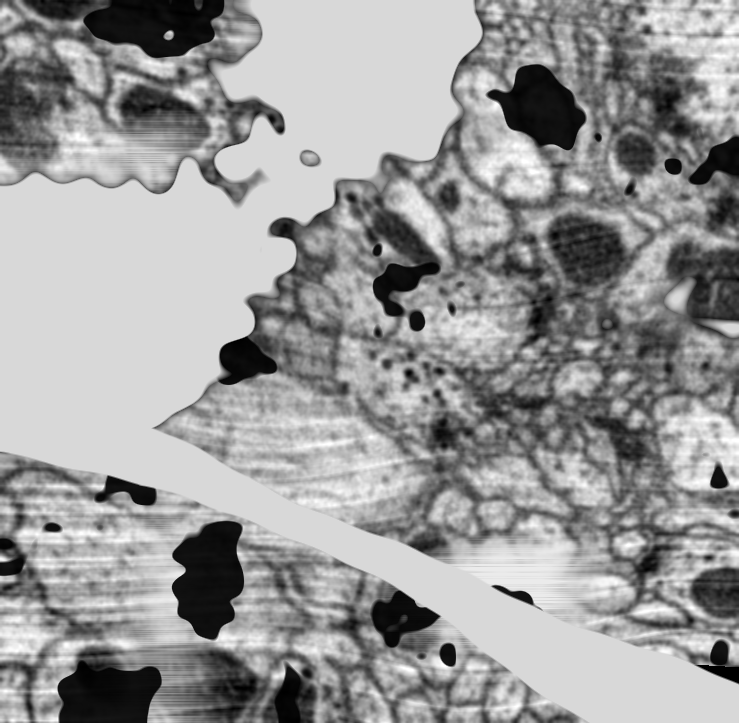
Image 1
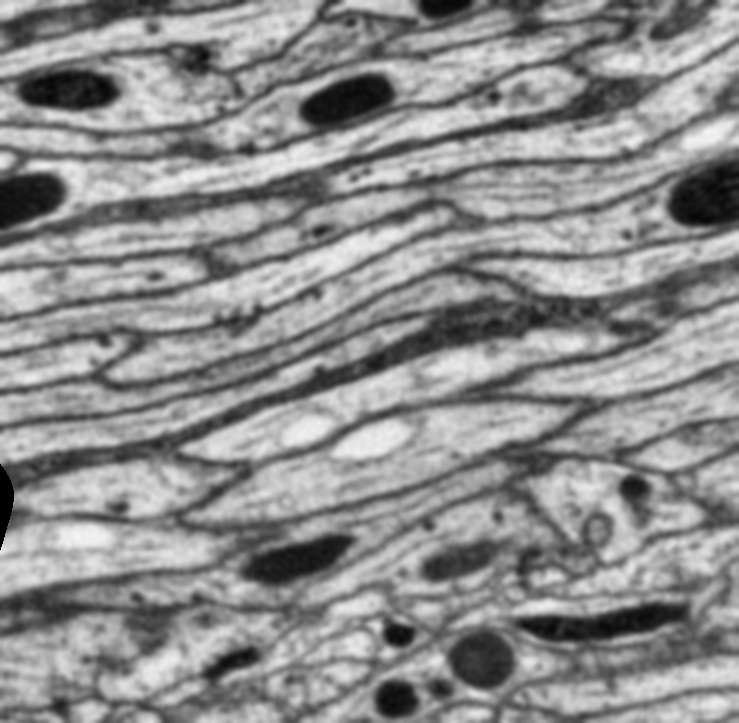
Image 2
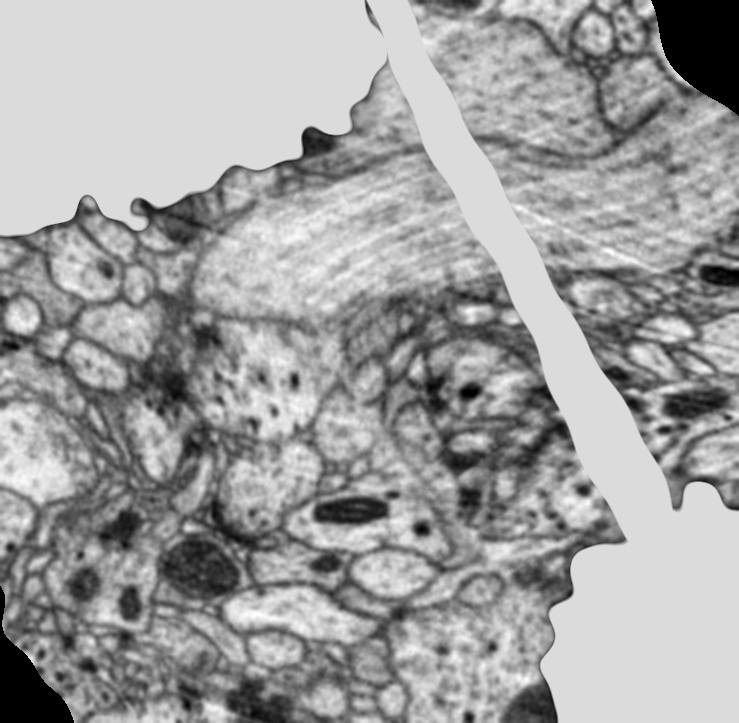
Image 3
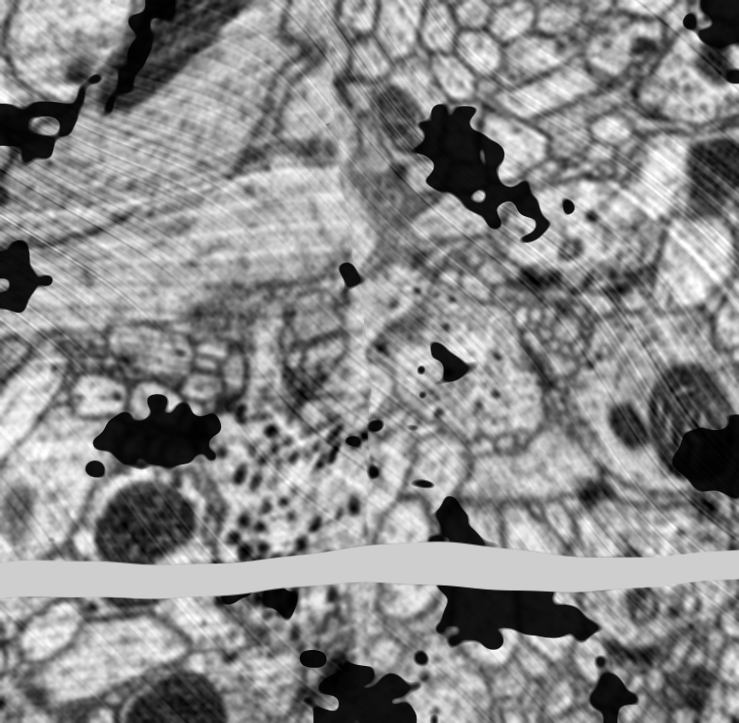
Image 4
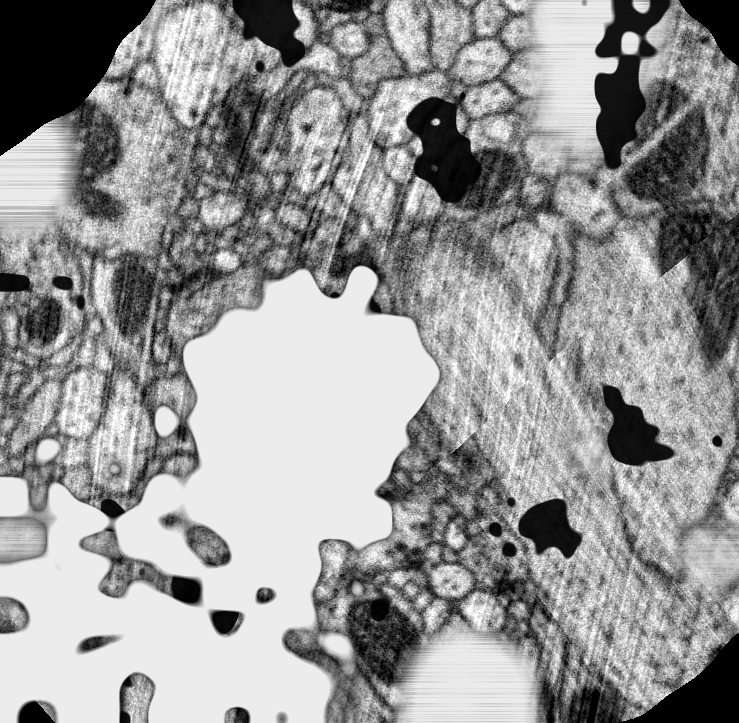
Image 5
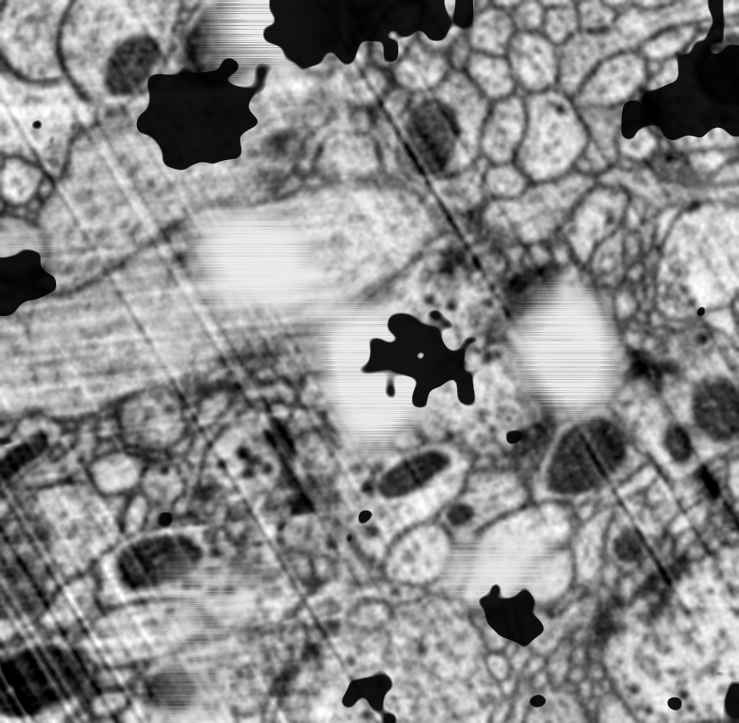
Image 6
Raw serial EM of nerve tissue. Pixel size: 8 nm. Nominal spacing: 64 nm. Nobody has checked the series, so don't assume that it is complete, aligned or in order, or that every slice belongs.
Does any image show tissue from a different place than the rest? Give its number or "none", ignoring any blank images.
2

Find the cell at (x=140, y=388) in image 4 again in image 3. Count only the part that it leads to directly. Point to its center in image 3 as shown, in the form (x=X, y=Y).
(x=650, y=353)

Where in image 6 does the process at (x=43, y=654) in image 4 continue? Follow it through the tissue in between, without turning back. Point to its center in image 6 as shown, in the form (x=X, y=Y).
(x=69, y=603)

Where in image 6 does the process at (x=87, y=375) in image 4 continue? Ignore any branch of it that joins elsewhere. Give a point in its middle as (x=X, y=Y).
(x=115, y=472)

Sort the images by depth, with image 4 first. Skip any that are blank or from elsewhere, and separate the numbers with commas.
4, 5, 1, 6, 3

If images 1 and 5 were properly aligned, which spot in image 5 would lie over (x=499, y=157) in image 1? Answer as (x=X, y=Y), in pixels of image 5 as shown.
(x=128, y=415)

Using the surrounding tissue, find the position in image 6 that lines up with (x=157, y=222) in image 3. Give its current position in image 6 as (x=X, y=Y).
(x=453, y=139)

